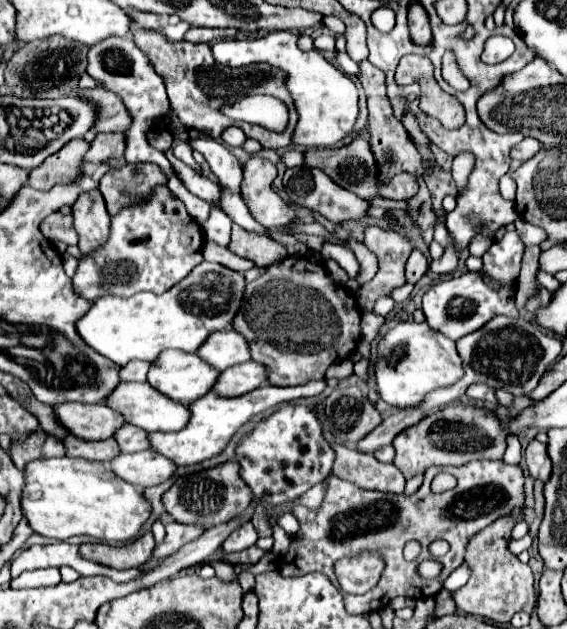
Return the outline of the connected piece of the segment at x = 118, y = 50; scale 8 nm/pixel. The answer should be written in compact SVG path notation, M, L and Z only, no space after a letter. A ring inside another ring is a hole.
M111 36L111 38L105 38L97 44L93 44L87 52L87 74L99 82L105 90L111 90L113 94L117 94L123 104L127 106L133 122L131 126L123 132L125 136L125 160L135 164L135 162L151 162L151 164L157 164L161 166L163 174L167 174L167 186L175 192L175 196L179 200L185 202L189 214L193 216L195 222L199 224L205 224L207 218L209 218L209 204L197 196L193 196L185 184L179 180L179 176L175 174L175 170L171 168L169 160L165 158L163 152L155 150L149 142L147 142L147 130L151 130L157 122L157 118L169 114L171 106L169 106L169 98L167 92L165 92L165 84L163 84L163 78L155 72L155 68L151 66L151 60L147 58L147 54L143 54L143 50L139 50L139 46L135 46L135 42L131 38L121 38L121 36Z

